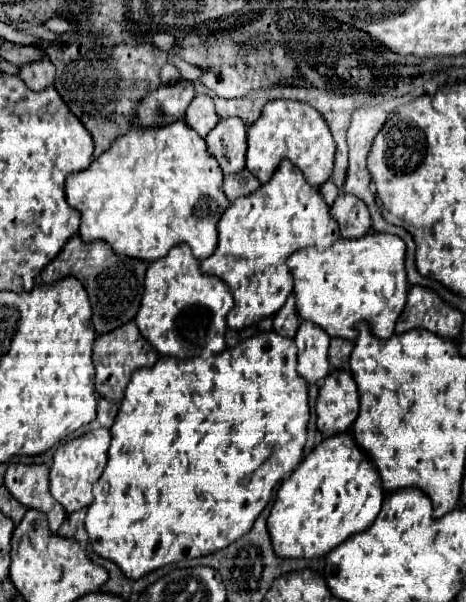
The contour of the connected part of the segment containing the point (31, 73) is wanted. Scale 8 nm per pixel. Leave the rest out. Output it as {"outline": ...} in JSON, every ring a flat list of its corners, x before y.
{"outline":[[41,56,35,62,29,64,21,64,19,66,19,78,31,88,31,90,43,90,49,84,53,84,55,80,55,66,51,64,49,56]]}

